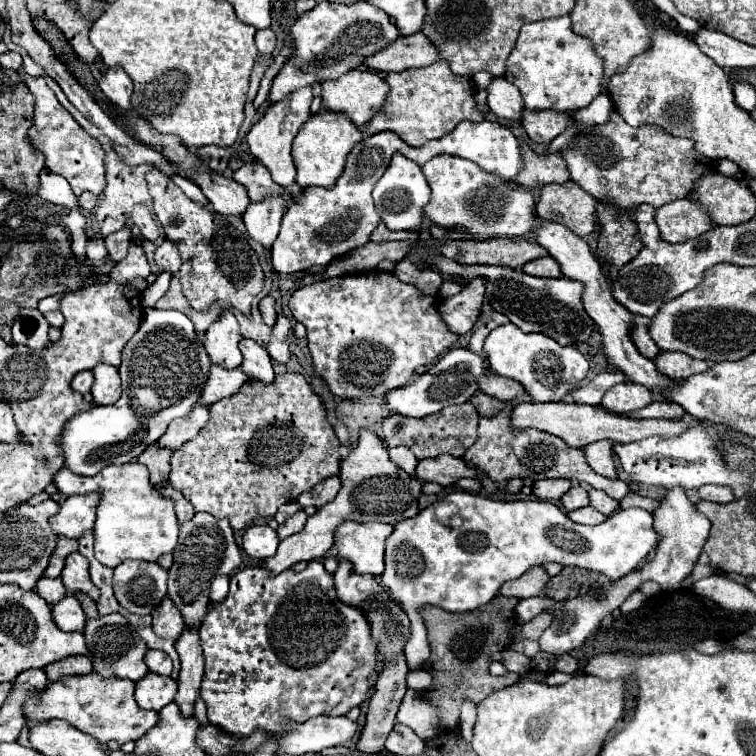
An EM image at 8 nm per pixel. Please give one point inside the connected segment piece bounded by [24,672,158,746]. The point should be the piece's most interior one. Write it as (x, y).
(105, 707)

